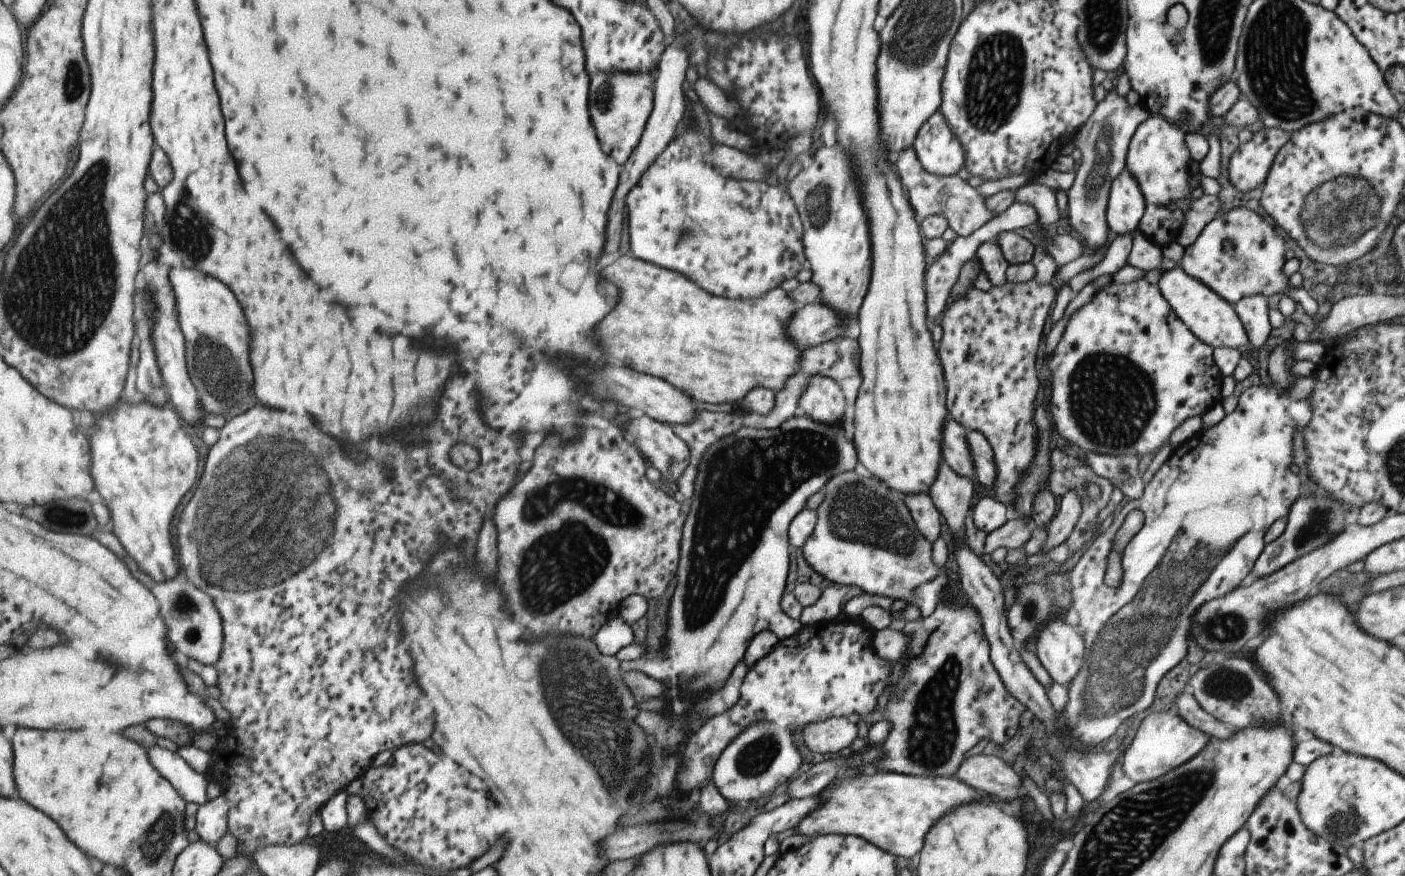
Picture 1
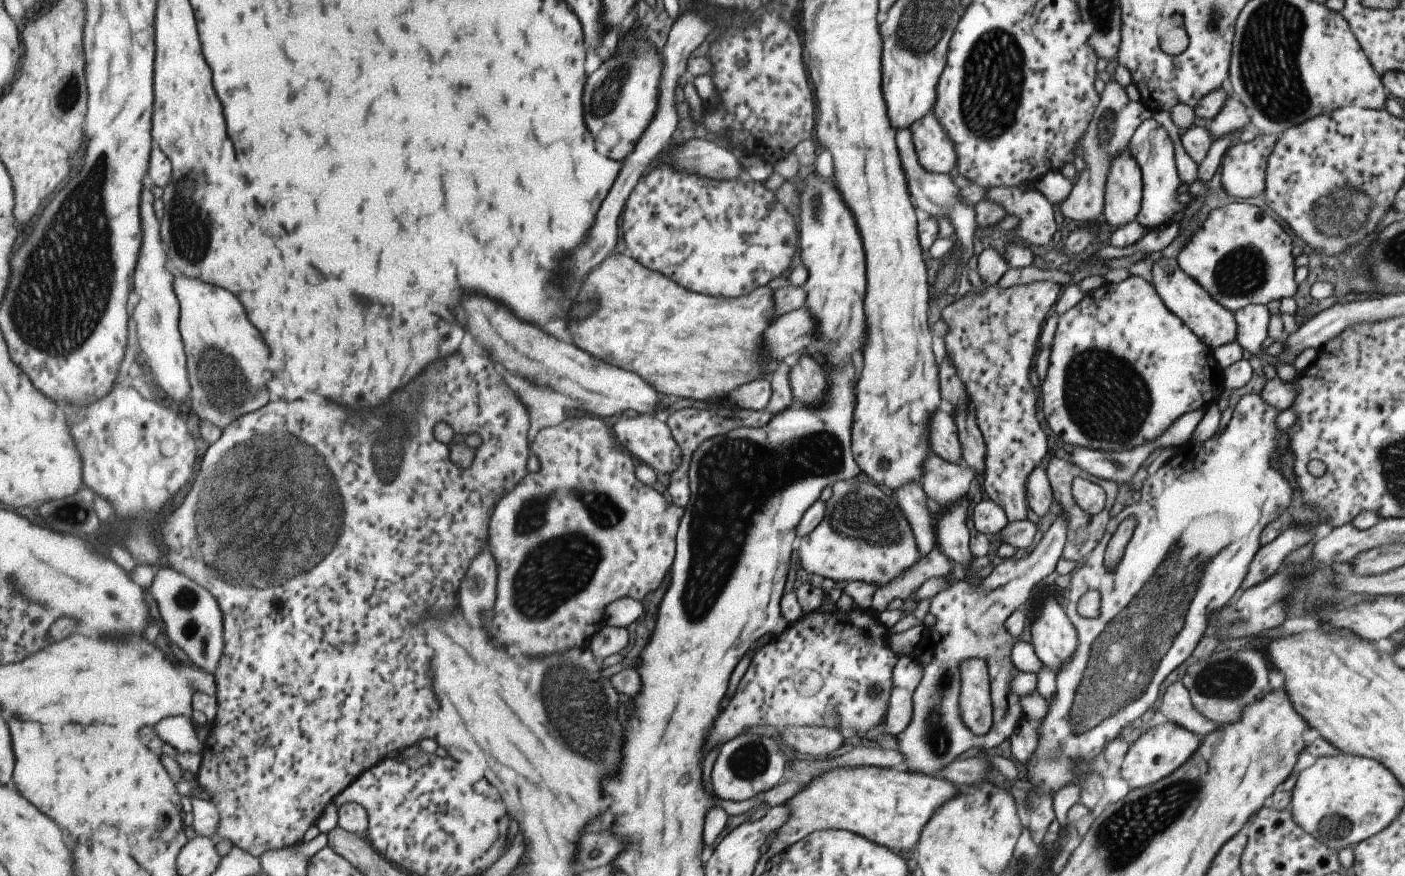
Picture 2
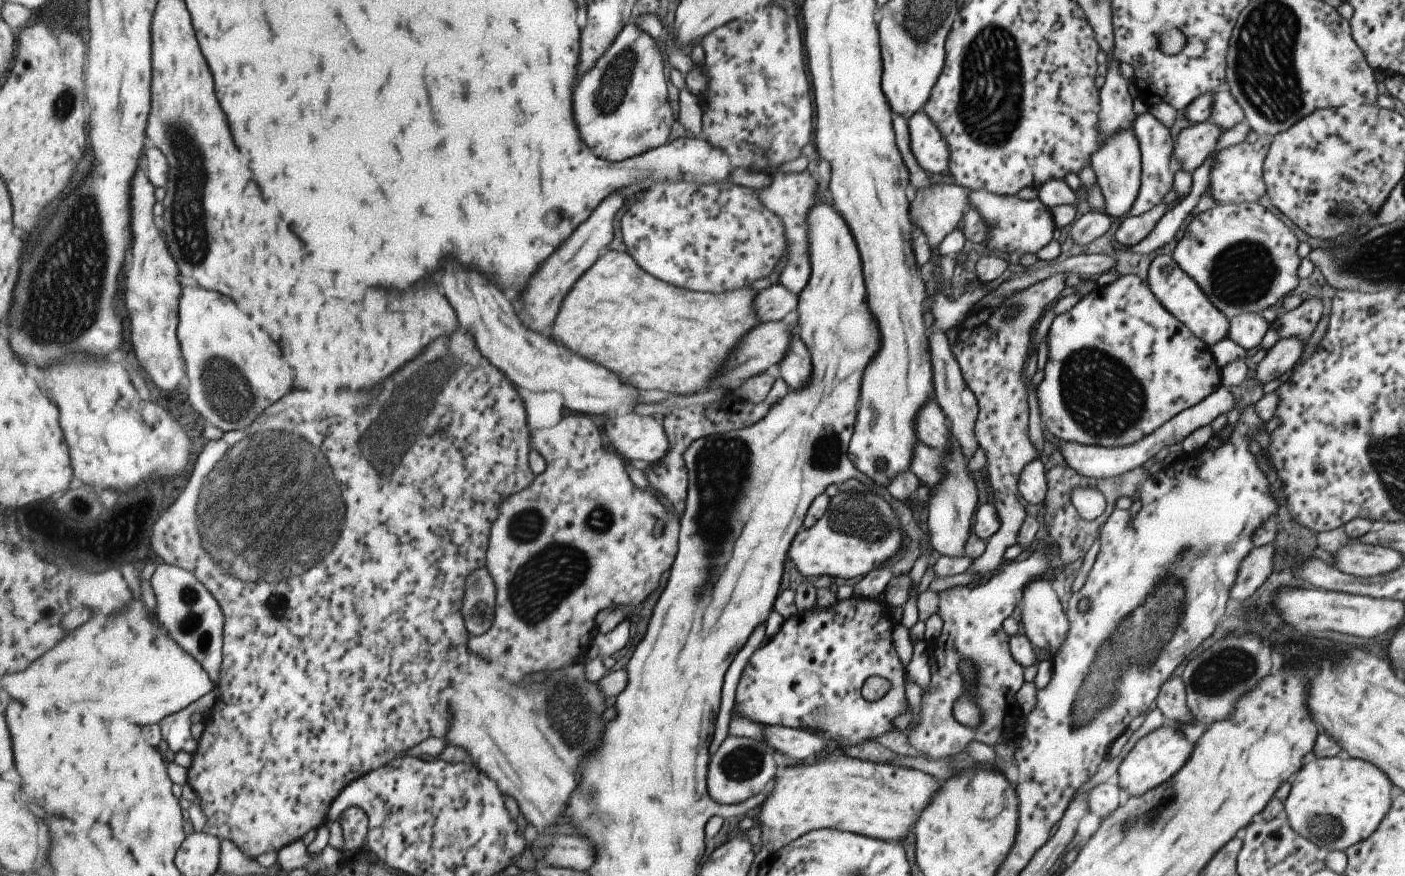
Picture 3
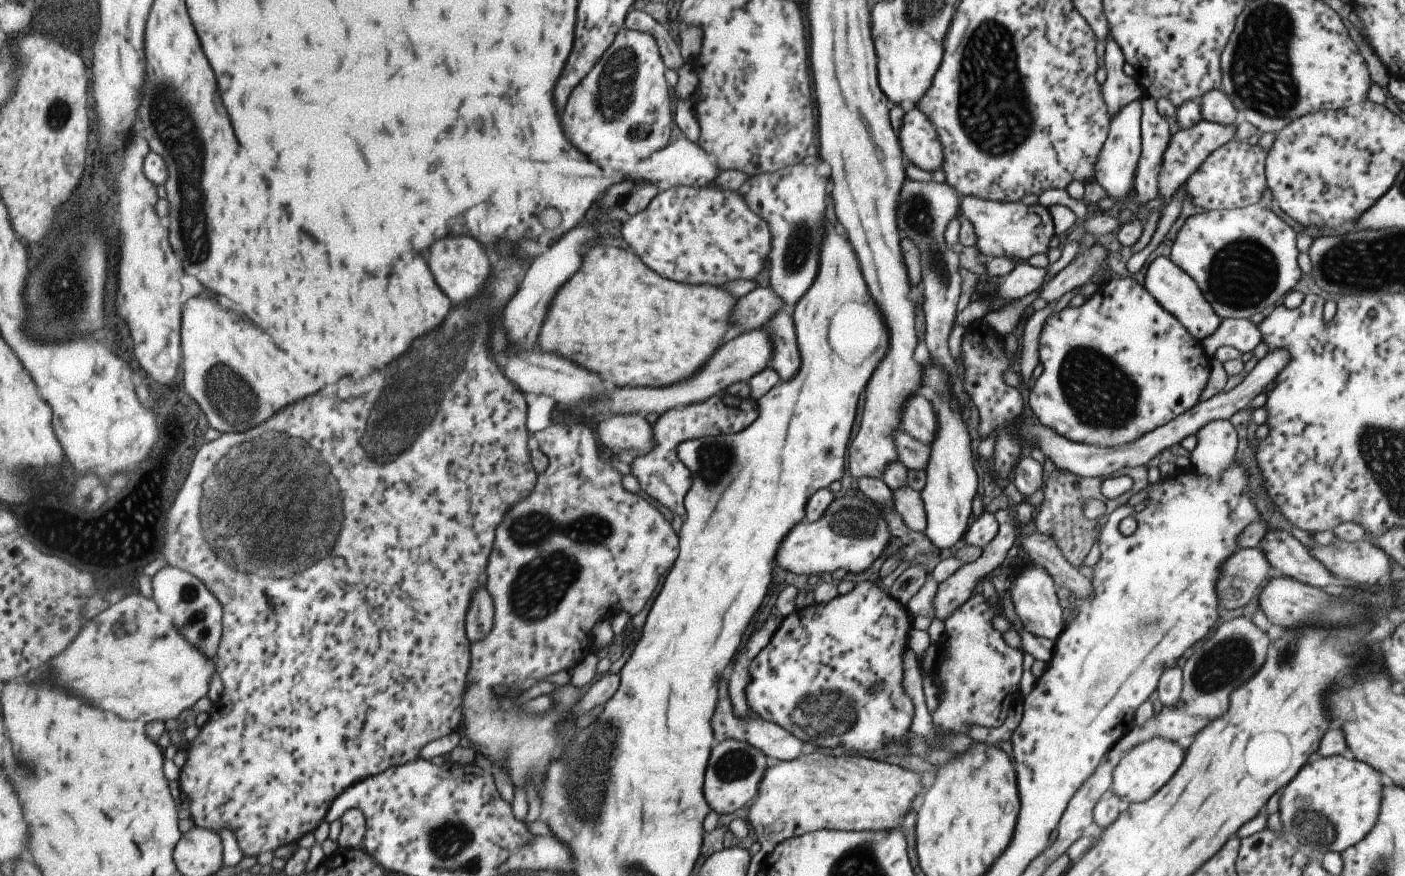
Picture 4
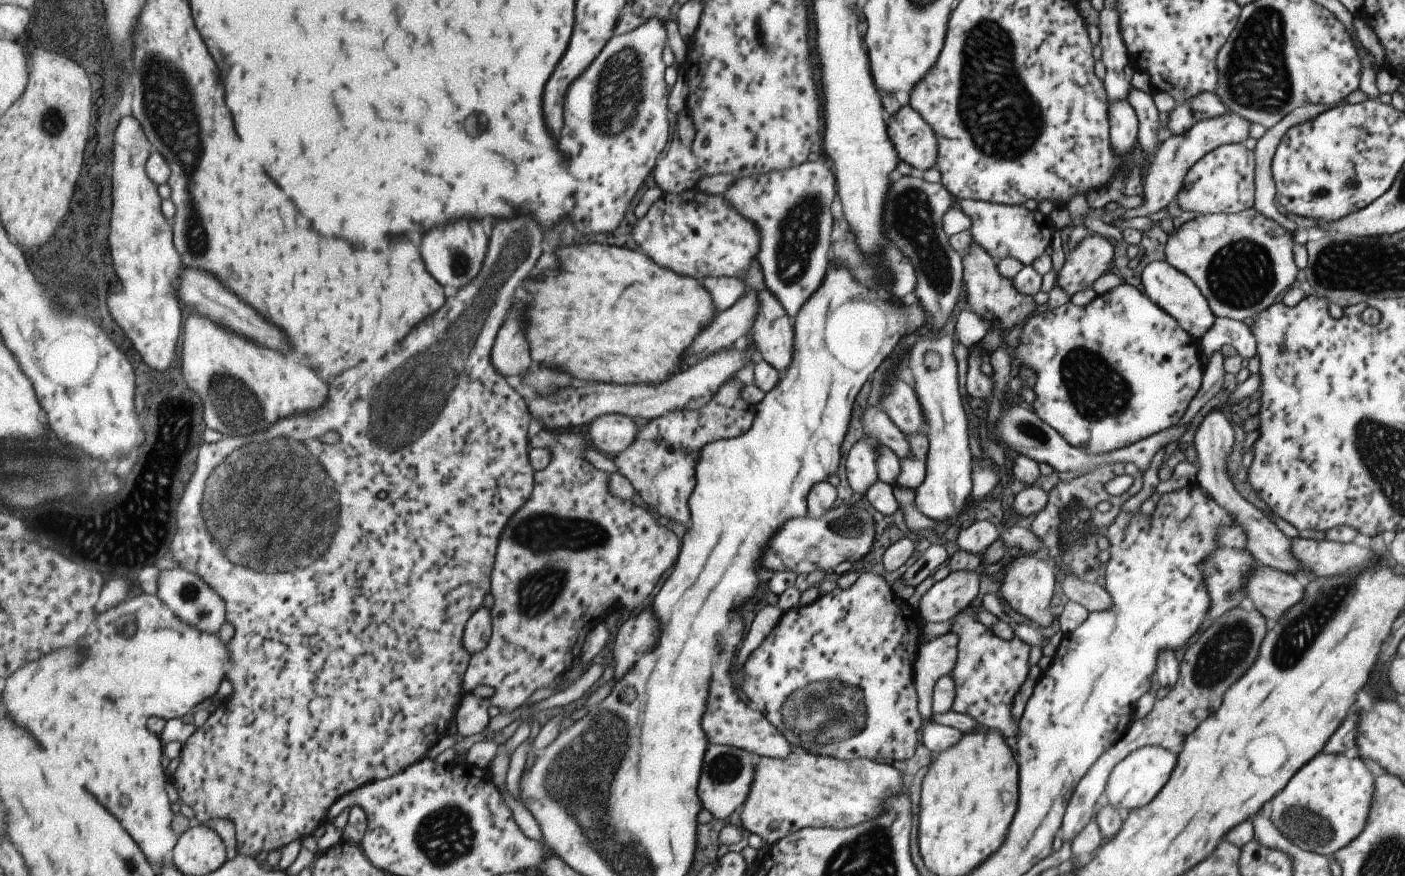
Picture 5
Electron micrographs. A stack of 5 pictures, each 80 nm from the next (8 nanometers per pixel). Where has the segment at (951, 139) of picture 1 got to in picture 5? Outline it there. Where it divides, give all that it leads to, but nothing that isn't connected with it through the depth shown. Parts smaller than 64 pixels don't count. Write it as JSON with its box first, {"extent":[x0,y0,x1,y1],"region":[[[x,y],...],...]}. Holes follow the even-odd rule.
{"extent":[887,105,937,173],"region":[[[909,105],[899,107],[887,120],[887,136],[897,158],[921,173],[936,164],[937,143],[929,125]]]}

